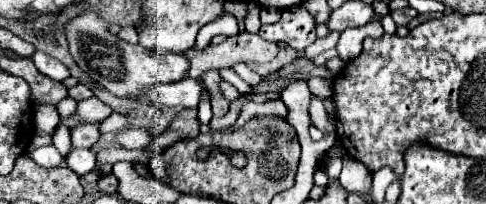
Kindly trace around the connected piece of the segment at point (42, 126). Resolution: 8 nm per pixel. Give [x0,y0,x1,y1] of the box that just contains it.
[32,104,60,134]

